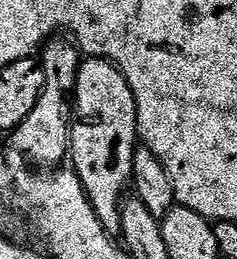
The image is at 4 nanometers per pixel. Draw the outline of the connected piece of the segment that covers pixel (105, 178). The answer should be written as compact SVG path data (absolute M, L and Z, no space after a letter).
M86 57L77 68L75 117L71 123L71 169L79 176L91 200L91 208L95 208L99 216L99 224L114 236L121 232L121 208L125 189L128 191L131 186L133 153L138 145L137 101L120 68L106 58Z

